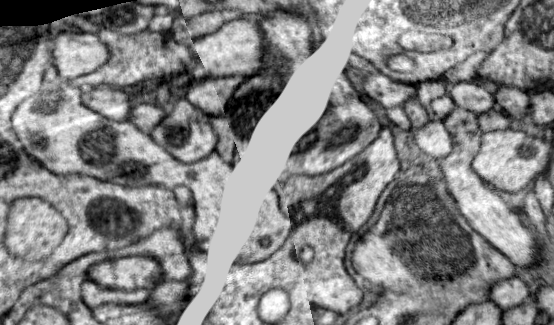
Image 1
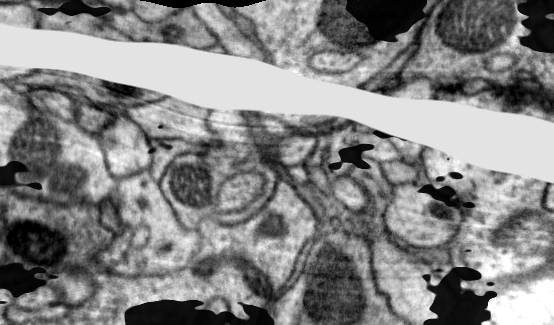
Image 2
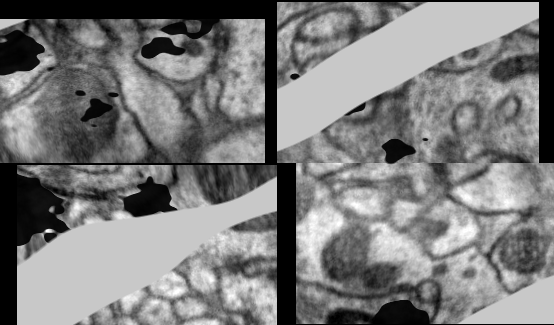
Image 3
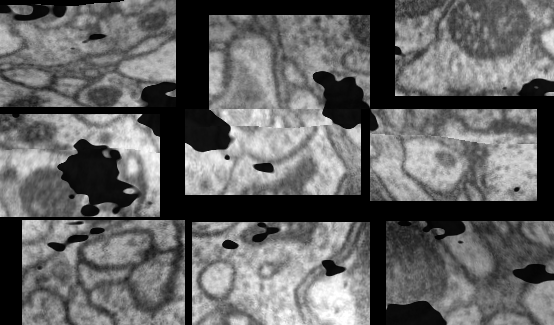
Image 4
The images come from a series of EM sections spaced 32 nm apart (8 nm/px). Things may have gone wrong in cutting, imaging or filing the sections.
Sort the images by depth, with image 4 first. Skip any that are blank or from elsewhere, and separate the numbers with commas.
4, 1, 3, 2

